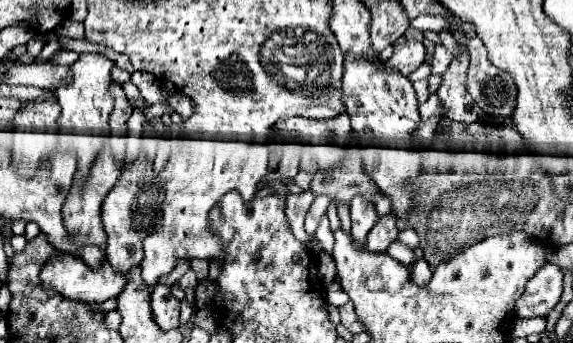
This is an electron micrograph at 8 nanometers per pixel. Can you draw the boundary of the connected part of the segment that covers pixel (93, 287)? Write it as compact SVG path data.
M60 252L60 254L52 256L42 266L40 280L42 280L44 288L54 288L58 294L66 296L68 300L78 300L78 302L102 302L102 300L114 298L114 296L118 296L122 292L122 288L126 284L124 276L120 272L114 272L108 262L100 264L100 268L94 270L82 258L72 256L68 252Z

